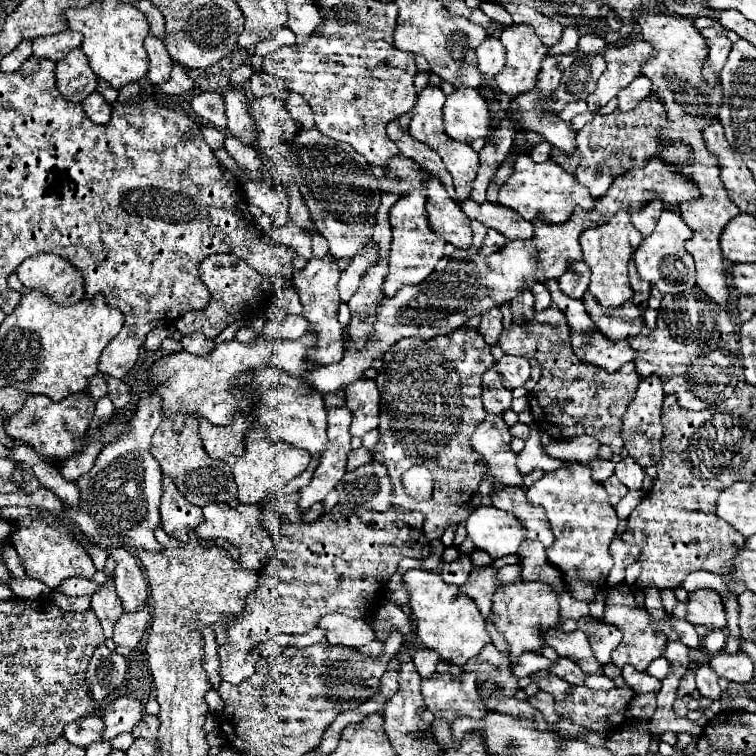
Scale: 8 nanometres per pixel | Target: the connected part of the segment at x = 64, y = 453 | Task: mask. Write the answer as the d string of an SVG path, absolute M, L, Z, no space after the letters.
M85 393L69 395L57 403L45 395L29 395L23 407L13 417L9 417L9 427L5 427L5 431L13 439L31 443L31 447L39 455L45 455L51 463L61 463L83 449L83 437L93 419L93 411L95 403Z

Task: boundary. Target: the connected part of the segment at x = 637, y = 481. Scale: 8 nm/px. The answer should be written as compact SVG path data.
M625 457L615 465L615 475L627 489L641 489L643 483L643 469L635 463L633 457Z

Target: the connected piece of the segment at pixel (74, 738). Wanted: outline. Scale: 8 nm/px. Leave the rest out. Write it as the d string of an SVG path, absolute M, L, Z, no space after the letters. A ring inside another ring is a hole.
M89 715L89 717L81 717L73 723L69 723L65 727L65 733L63 737L73 743L73 745L79 745L79 747L89 747L91 743L97 743L101 741L103 737L103 731L105 731L105 725L101 721L99 715Z

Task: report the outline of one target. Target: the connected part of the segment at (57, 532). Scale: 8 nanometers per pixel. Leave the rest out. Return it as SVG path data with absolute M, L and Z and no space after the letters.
M33 523L33 527L17 529L11 537L13 547L19 557L25 561L25 571L29 577L43 581L51 591L55 591L67 577L85 577L91 579L95 575L95 565L91 557L83 551L83 547L61 527L49 527L49 523Z

